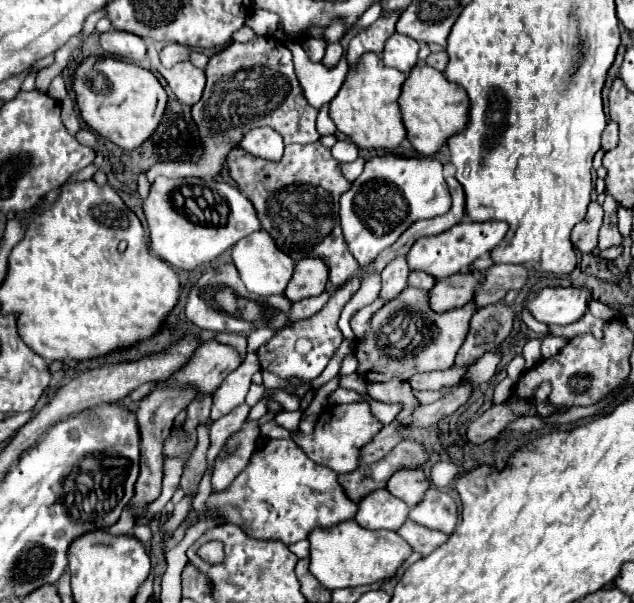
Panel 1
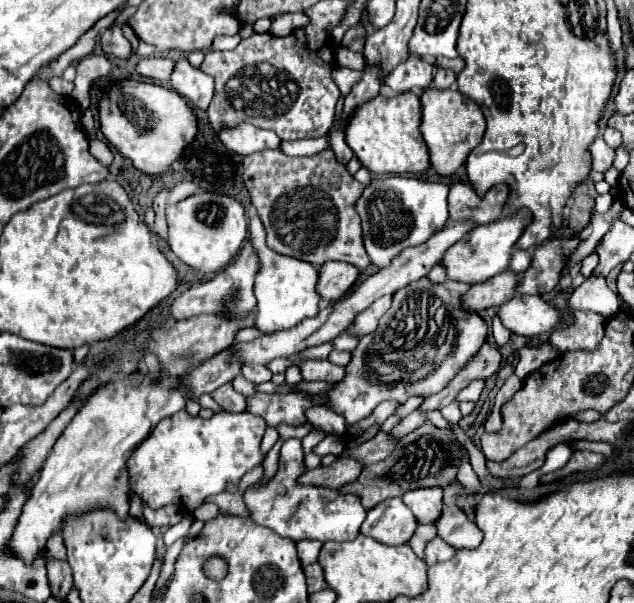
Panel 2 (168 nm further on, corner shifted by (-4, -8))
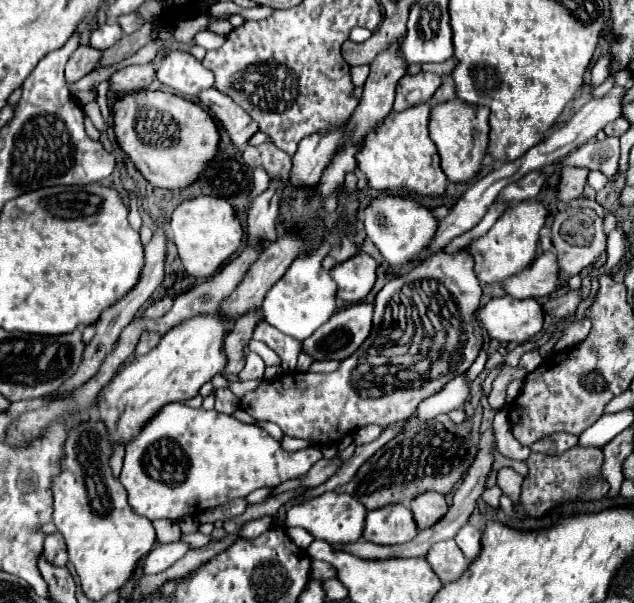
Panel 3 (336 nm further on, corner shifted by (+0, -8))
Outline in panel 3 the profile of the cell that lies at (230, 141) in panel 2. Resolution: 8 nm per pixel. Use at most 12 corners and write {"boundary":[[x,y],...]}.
{"boundary":[[216,88],[200,104],[222,124],[244,146],[258,124]]}

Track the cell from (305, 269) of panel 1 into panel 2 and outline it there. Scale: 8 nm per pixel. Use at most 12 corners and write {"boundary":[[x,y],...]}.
{"boundary":[[328,262],[320,268],[318,292],[340,300],[360,278],[352,264]]}

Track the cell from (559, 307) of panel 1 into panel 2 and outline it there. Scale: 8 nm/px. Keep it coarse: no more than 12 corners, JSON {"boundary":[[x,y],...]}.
{"boundary":[[540,296],[500,306],[500,320],[526,338],[548,334],[558,310]]}

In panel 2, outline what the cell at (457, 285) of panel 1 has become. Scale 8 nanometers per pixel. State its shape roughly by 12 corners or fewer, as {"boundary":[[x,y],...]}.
{"boundary":[[506,270],[464,294],[464,306],[480,312],[516,294],[518,274]]}

